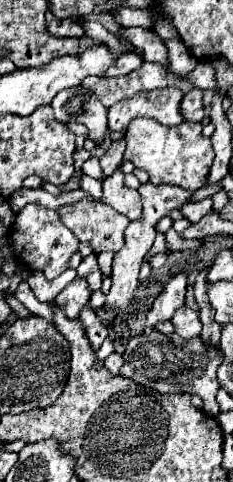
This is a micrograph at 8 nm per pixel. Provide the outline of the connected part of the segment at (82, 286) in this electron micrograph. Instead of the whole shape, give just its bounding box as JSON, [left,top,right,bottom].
[53,278,91,318]

